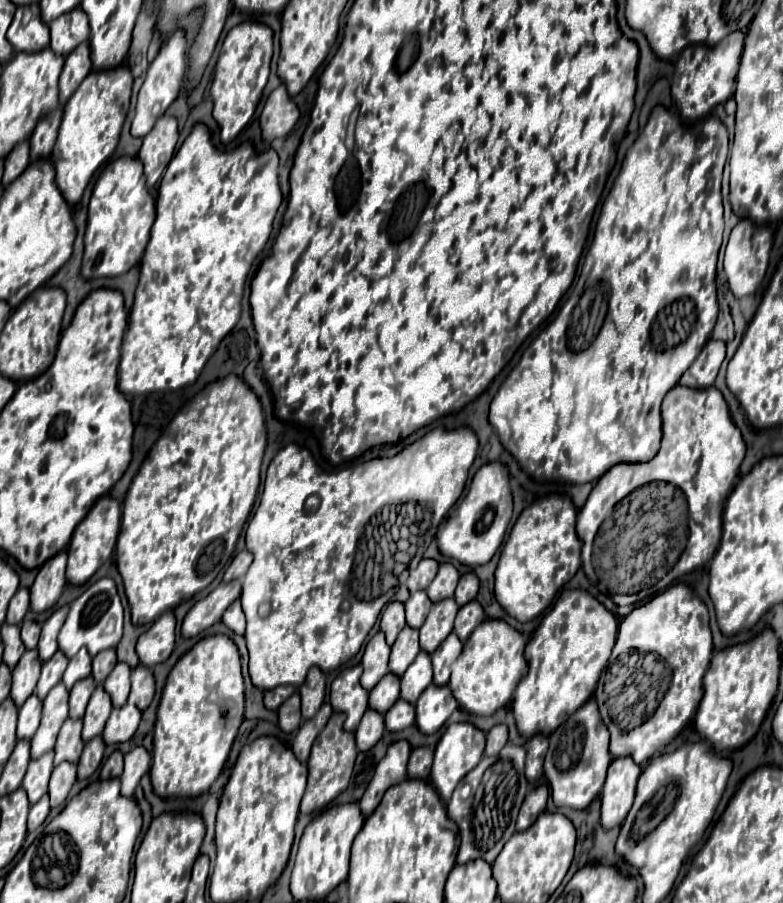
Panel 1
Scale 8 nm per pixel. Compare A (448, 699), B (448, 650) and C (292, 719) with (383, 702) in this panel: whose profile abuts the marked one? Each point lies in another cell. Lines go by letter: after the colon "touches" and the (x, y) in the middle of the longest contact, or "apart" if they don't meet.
A: apart
B: apart
C: apart

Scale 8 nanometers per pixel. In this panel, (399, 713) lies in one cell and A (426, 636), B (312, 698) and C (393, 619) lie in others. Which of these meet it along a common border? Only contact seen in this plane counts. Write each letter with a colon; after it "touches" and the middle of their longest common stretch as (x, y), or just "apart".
A: apart
B: apart
C: apart

